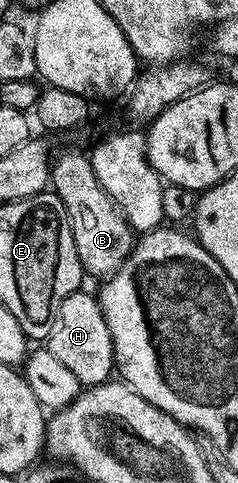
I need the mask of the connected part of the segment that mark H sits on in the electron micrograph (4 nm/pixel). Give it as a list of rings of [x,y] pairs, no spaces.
[[[81,289],[70,293],[70,297],[62,301],[47,337],[46,349],[58,357],[58,361],[62,361],[62,365],[66,365],[66,369],[70,369],[85,388],[97,387],[99,383],[107,383],[113,378],[118,360],[116,347],[112,344],[112,329],[100,307],[99,298],[93,292],[91,295],[87,289]]]

